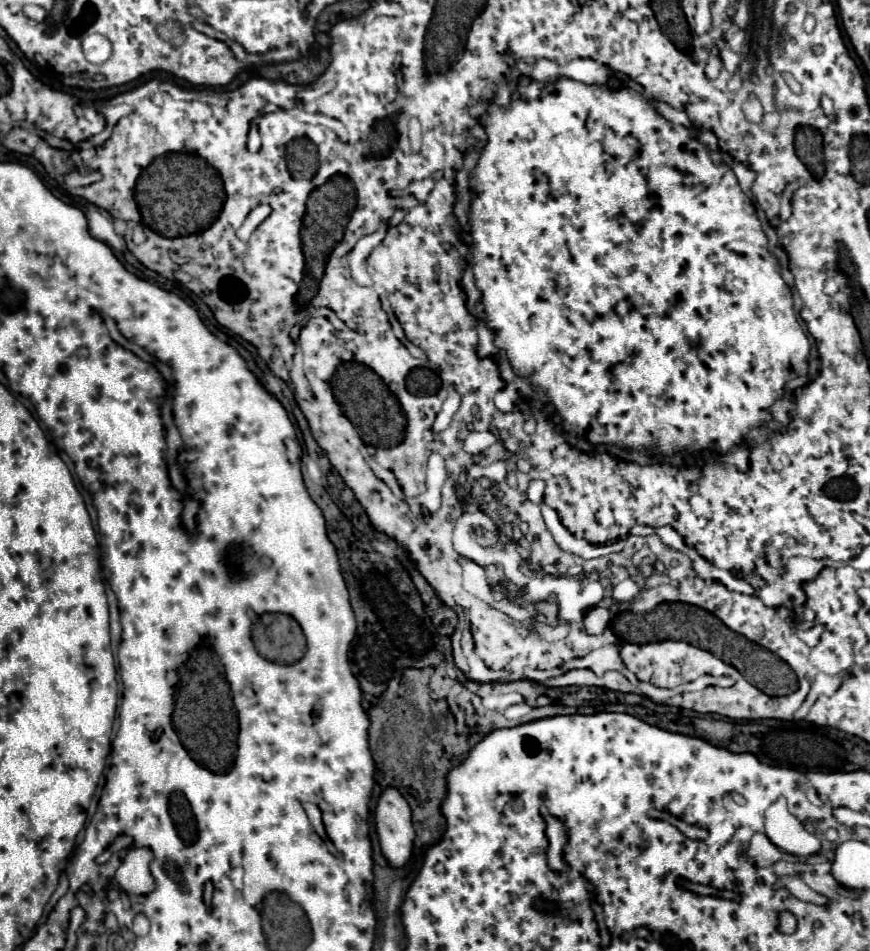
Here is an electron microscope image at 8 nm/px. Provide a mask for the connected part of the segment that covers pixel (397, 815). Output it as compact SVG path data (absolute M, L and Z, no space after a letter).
M387 788L381 794L375 810L375 824L381 842L381 852L387 858L389 866L405 866L413 852L415 828L411 822L409 804L395 788Z

